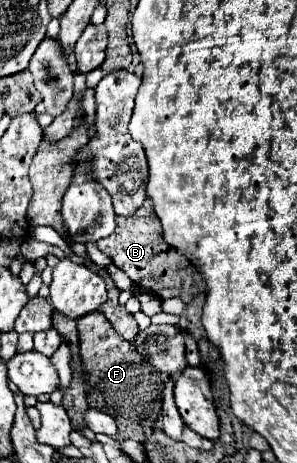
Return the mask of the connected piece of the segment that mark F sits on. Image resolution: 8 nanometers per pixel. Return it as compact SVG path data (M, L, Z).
M88 313L78 319L78 335L80 335L80 357L84 371L88 375L88 405L92 409L110 413L118 423L118 433L112 437L116 441L132 439L136 443L144 443L150 429L156 427L160 409L162 409L162 377L158 371L138 355L132 343L124 341L110 321L100 313Z

